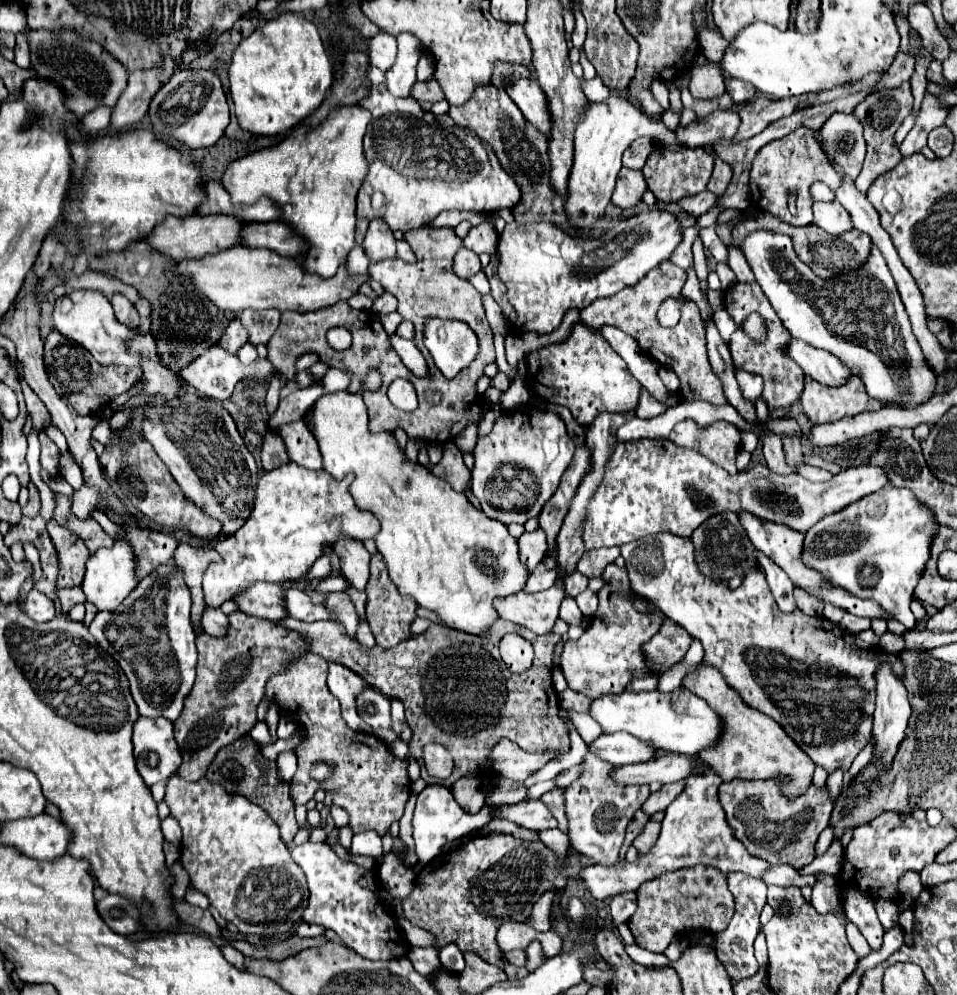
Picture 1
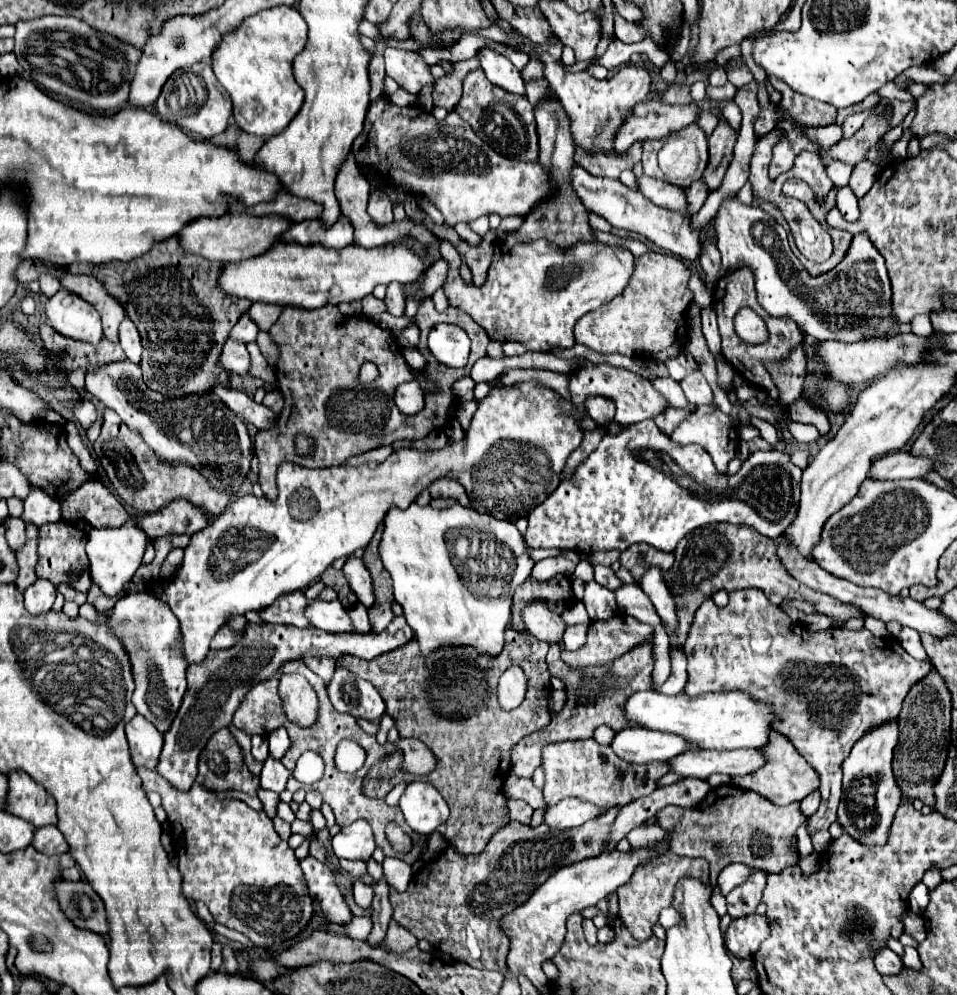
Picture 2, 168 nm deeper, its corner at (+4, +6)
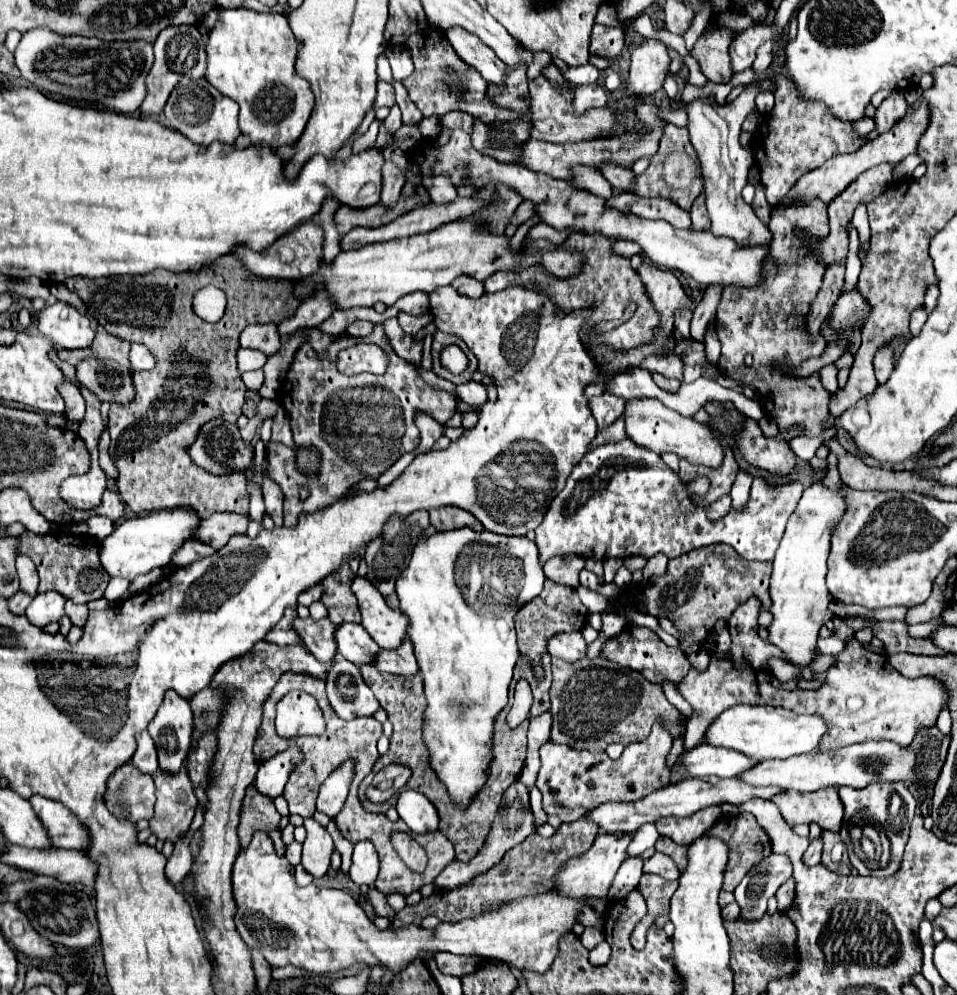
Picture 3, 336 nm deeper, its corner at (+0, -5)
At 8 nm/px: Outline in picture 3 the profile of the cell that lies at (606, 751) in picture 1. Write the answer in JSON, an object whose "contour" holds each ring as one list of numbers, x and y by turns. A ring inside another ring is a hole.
{"contour":[[701,744,685,752,681,758,681,764,689,770,691,776,707,780,709,776,737,778,745,770,753,768,757,762,753,762,749,756,737,750,717,748,713,744]]}

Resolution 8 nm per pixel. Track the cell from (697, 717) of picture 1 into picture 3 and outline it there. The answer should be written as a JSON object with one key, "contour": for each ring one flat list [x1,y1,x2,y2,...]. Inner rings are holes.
{"contour":[[741,704,737,708,725,710,713,724,707,728,707,742,713,746,733,748,737,752,745,752,753,756,753,760,771,760,771,758,789,758,795,754,813,752,819,748,821,738,827,732,827,724,821,716,805,716,795,714,785,708,773,706,747,706]]}

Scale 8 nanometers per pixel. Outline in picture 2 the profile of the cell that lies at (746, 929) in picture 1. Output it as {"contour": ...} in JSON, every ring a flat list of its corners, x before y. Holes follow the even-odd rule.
{"contour":[[755,871,753,877,749,877,741,885,737,885,727,895,727,913,731,915,731,919,755,913,755,907,761,903,761,895,765,889,765,877,767,877,767,873]]}

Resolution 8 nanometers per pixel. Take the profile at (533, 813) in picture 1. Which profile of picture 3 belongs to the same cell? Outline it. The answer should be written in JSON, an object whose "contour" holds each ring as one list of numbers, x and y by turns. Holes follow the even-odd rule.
{"contour":[[687,778,687,780,681,780,677,784,669,784,665,788,659,788,655,792,651,792,649,796,641,798,641,800,635,800,633,804,601,804,601,808,595,808,593,812,587,814,587,818,595,820,601,828,605,828,607,832,635,832,639,826,647,824,647,822,655,822,663,816,691,816,693,812,701,810,701,808,707,808,707,806,721,806,721,804,733,804,733,806,739,806,747,800,753,800,753,798,763,798,763,800,771,800,773,796,781,794,783,788,777,788,777,786,767,786,767,788,761,788,761,786,751,786,751,784,745,784,743,780,719,780,717,784,709,784,701,778]]}

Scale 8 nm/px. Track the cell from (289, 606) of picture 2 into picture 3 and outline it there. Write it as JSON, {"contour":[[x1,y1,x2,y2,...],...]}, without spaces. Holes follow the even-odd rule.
{"contour":[[297,618,293,626,317,660,331,662,335,658,337,654,335,632,339,628,337,624,333,624,329,618,323,618,323,620]]}

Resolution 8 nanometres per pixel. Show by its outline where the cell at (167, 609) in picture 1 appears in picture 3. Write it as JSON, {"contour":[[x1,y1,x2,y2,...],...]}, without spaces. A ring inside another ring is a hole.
{"contour":[[169,692,147,730,155,740,159,768,167,774,179,774,189,752,193,732,193,712,189,702,181,700,175,692]]}

